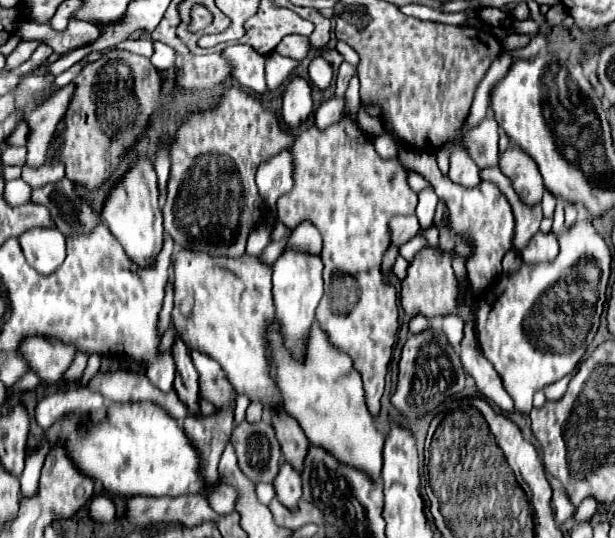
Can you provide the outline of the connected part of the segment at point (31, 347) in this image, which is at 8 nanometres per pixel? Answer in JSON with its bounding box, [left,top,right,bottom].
[21,337,77,385]

